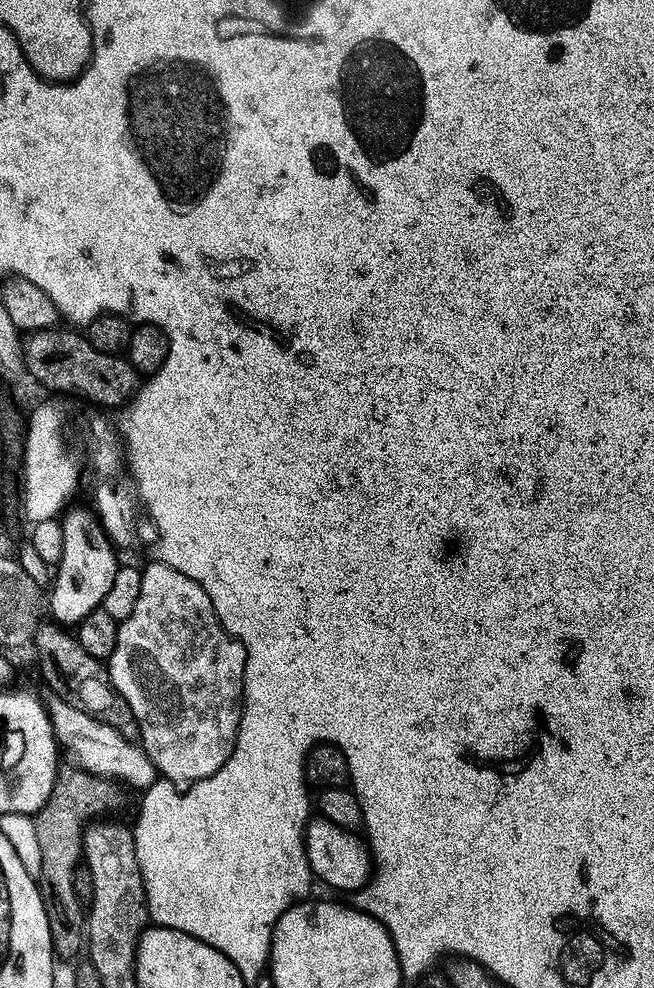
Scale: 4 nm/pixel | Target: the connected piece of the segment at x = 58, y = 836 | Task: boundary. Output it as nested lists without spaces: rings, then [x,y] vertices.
[[[61,767],[57,771],[56,781],[50,790],[50,796],[46,798],[46,802],[34,814],[34,829],[38,836],[39,853],[42,854],[39,879],[43,884],[44,907],[48,909],[48,925],[52,935],[52,946],[59,959],[61,956],[64,960],[72,960],[79,952],[81,955],[86,944],[86,908],[85,905],[78,902],[78,898],[74,898],[74,870],[82,862],[84,830],[93,818],[104,814],[99,814],[99,812],[104,812],[111,806],[113,785],[107,779],[93,776],[91,772],[85,772],[83,768],[67,767]]]

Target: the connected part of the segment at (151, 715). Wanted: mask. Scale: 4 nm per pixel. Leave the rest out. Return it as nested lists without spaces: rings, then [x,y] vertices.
[[[151,563],[146,566],[143,565],[140,573],[142,591],[138,594],[138,603],[134,605],[130,618],[119,621],[118,642],[114,642],[114,654],[107,660],[106,667],[108,676],[112,679],[112,684],[118,690],[118,694],[122,694],[122,698],[126,698],[130,710],[134,710],[134,718],[140,727],[139,743],[142,745],[144,753],[156,764],[157,773],[163,779],[173,782],[181,782],[180,780],[195,782],[217,772],[230,758],[230,754],[236,745],[244,694],[246,650],[235,636],[228,635],[228,631],[221,626],[218,614],[210,602],[210,597],[206,595],[206,590],[202,590],[202,586],[198,586],[198,582],[194,582],[194,578],[186,578],[186,574],[182,574],[182,570],[174,570],[174,566],[169,564]]]

